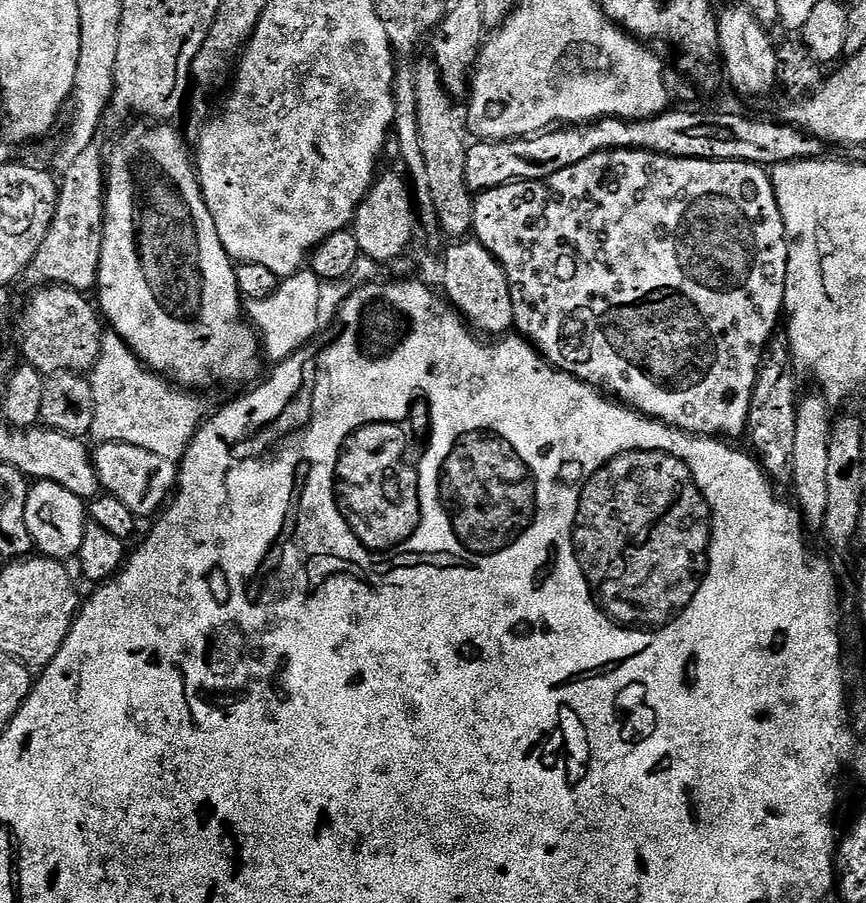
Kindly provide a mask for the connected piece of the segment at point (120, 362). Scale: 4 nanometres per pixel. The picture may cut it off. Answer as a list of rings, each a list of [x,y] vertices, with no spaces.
[[[115,334],[105,335],[100,341],[100,360],[90,373],[93,392],[93,422],[89,433],[91,439],[94,438],[99,445],[126,444],[148,450],[158,458],[182,461],[196,437],[196,429],[205,419],[203,402],[195,400],[192,397],[195,395],[185,394],[164,377],[157,376],[151,368],[145,368],[144,363],[127,346],[121,344],[120,337]]]

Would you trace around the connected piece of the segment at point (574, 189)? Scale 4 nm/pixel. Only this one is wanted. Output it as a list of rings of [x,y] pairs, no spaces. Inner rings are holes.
[[[617,150],[615,152],[596,152],[595,155],[582,162],[570,166],[544,180],[517,180],[515,184],[503,184],[501,188],[491,188],[488,192],[481,192],[474,200],[474,222],[472,223],[475,239],[495,258],[510,286],[510,298],[514,304],[514,328],[523,339],[531,342],[541,357],[557,372],[562,372],[574,380],[581,380],[591,388],[615,398],[619,403],[637,411],[649,420],[659,420],[678,432],[697,438],[732,438],[743,437],[746,432],[750,402],[754,394],[756,379],[760,373],[760,364],[764,361],[764,353],[777,335],[776,323],[781,323],[784,312],[784,295],[786,294],[786,266],[788,265],[788,240],[784,229],[782,210],[778,210],[776,188],[772,185],[771,175],[763,167],[744,162],[730,162],[729,160],[679,160],[676,156],[661,156],[652,152],[639,150]]]

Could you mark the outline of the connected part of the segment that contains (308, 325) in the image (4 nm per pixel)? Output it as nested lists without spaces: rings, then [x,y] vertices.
[[[301,270],[295,276],[285,279],[276,293],[266,300],[257,300],[247,309],[246,316],[251,327],[258,333],[262,352],[272,362],[291,359],[304,350],[315,336],[318,336],[318,300],[322,282],[310,270]]]

